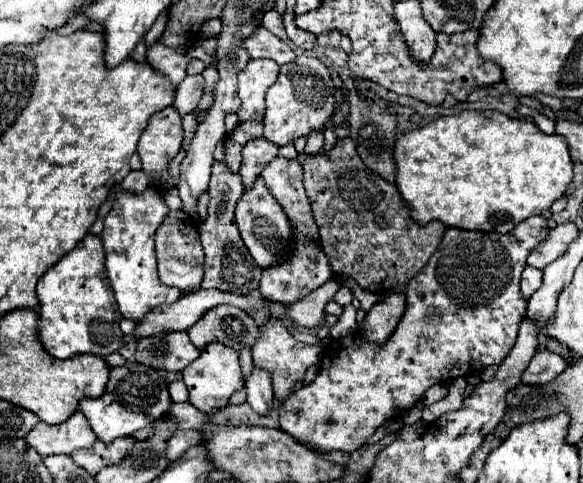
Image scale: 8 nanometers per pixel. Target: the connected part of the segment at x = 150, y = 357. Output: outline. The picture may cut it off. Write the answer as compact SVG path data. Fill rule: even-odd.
M159 332L137 340L135 360L171 372L181 372L189 362L199 356L199 350L191 344L187 332Z

